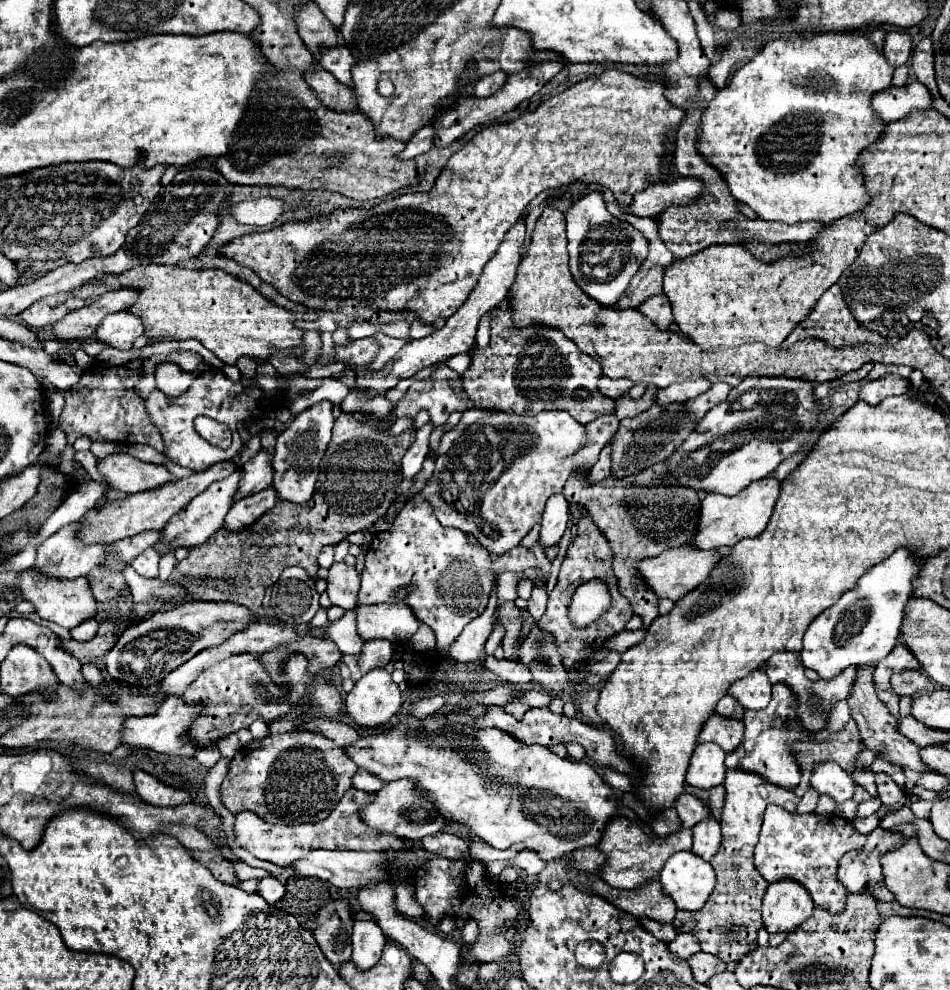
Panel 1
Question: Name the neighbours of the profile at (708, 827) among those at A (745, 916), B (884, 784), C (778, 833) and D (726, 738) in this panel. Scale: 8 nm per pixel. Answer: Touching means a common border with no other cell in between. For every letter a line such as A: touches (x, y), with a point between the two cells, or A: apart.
A: touches (720, 842)
B: apart
C: apart
D: apart

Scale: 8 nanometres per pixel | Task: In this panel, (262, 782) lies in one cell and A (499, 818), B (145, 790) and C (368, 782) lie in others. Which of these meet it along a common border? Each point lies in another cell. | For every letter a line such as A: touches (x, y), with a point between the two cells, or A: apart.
A: touches (351, 759)
B: apart
C: touches (351, 777)

